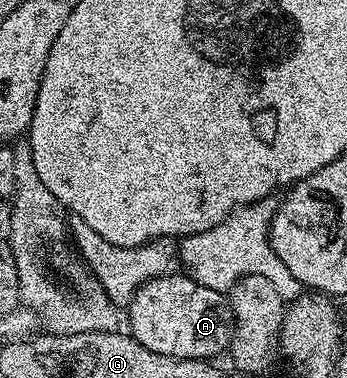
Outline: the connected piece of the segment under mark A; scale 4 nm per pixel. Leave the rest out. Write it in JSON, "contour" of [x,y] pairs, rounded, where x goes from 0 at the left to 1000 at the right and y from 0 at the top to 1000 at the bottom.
{"contour":[[[490,722],[461,728],[455,738],[424,743],[383,778],[366,804],[372,820],[369,884],[383,889],[401,913],[424,913],[435,934],[470,934],[507,950],[622,952],[634,929],[657,931],[674,899],[671,823],[660,815],[660,794],[620,765],[597,765],[597,754],[573,754],[542,725]]]}

